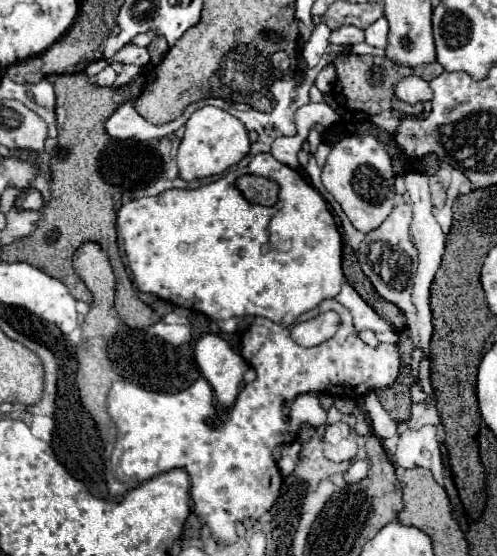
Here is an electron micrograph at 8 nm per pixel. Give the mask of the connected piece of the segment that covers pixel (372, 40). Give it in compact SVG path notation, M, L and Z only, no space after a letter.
M380 18L376 20L374 24L370 24L366 30L366 44L374 46L374 48L384 48L386 46L386 38L388 38L388 20L386 18Z

